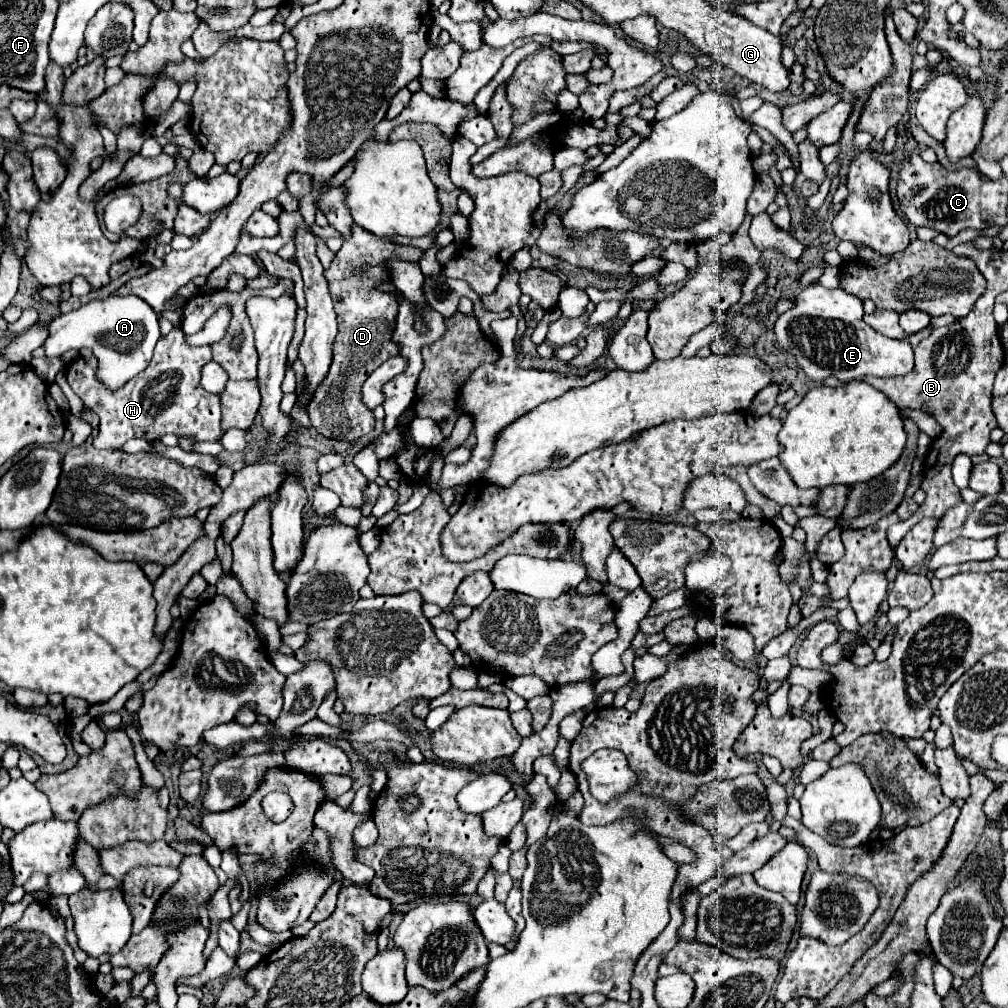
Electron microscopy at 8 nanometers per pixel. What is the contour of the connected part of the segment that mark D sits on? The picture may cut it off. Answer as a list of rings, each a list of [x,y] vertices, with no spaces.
[[[354,224],[350,238],[344,240],[344,246],[334,256],[332,266],[324,272],[338,316],[338,336],[334,340],[330,372],[316,388],[308,406],[310,422],[322,436],[354,442],[374,430],[376,418],[362,402],[362,384],[382,362],[400,354],[400,346],[392,340],[392,328],[396,328],[396,312],[400,306],[398,296],[380,288],[380,284],[392,282],[388,260],[392,260],[394,254],[396,260],[418,264],[424,250],[396,242],[390,244],[390,240],[376,238],[368,230],[356,228]]]

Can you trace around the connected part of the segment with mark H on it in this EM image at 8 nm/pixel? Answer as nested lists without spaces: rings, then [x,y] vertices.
[[[174,328],[168,336],[158,340],[150,366],[116,392],[104,388],[104,384],[96,380],[98,360],[94,356],[78,356],[74,362],[70,362],[66,368],[66,378],[84,406],[100,416],[100,434],[94,438],[96,448],[122,450],[130,438],[148,436],[148,440],[156,442],[164,434],[192,436],[194,442],[220,442],[224,436],[224,428],[220,424],[220,398],[200,388],[200,372],[210,360],[212,352],[208,346],[186,346],[184,332]]]

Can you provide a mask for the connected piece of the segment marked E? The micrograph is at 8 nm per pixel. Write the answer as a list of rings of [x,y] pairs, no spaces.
[[[812,284],[804,288],[796,296],[794,308],[778,316],[774,324],[774,336],[776,336],[776,348],[784,352],[788,358],[794,358],[796,364],[814,382],[824,382],[830,376],[836,376],[840,382],[860,380],[862,376],[868,376],[868,374],[878,376],[878,378],[888,378],[888,376],[908,374],[914,366],[914,354],[912,354],[912,346],[908,344],[908,340],[886,338],[880,332],[876,332],[872,326],[868,326],[864,322],[862,300],[844,292],[842,288],[830,290],[830,288],[824,288],[822,284]]]

